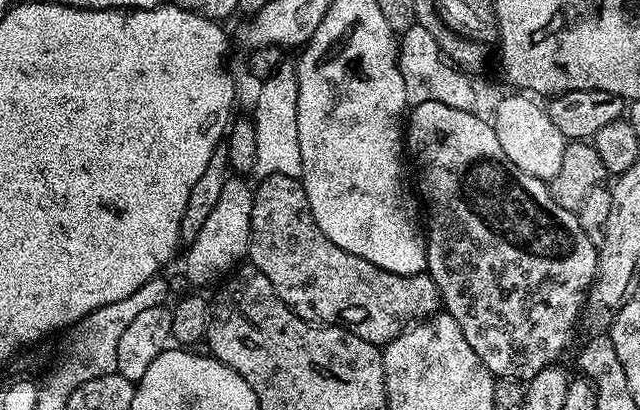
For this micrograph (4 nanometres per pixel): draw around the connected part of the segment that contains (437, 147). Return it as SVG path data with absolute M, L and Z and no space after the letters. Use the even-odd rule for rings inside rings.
M422 100L414 103L407 116L405 146L412 171L413 168L417 171L415 188L423 205L424 215L425 212L429 215L425 249L427 273L441 292L444 311L453 316L455 322L459 322L459 330L463 338L471 342L471 350L479 354L483 366L487 366L487 370L494 378L528 382L546 362L552 361L549 359L556 352L561 352L568 346L569 339L573 336L573 327L577 324L577 315L581 312L581 303L583 305L586 303L587 293L593 287L594 278L597 277L598 245L591 238L587 238L587 234L583 234L583 226L579 222L577 213L563 210L563 206L555 202L555 198L549 193L546 181L519 170L519 166L515 166L507 158L507 154L503 154L503 146L499 146L499 138L495 134L492 123L486 117L484 120L483 117L468 112L465 106L458 106L456 103L444 100Z

